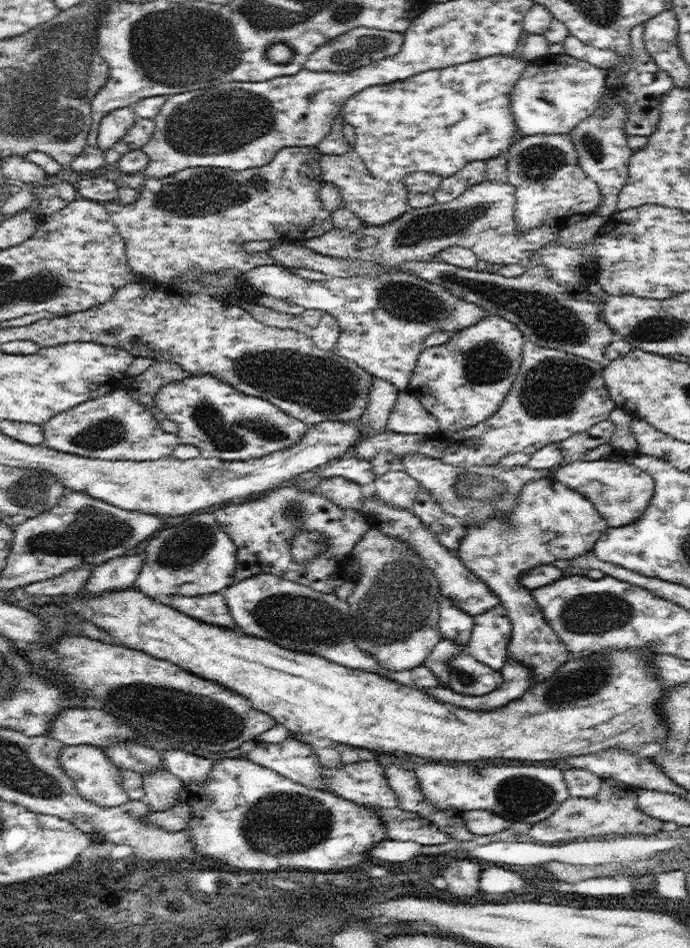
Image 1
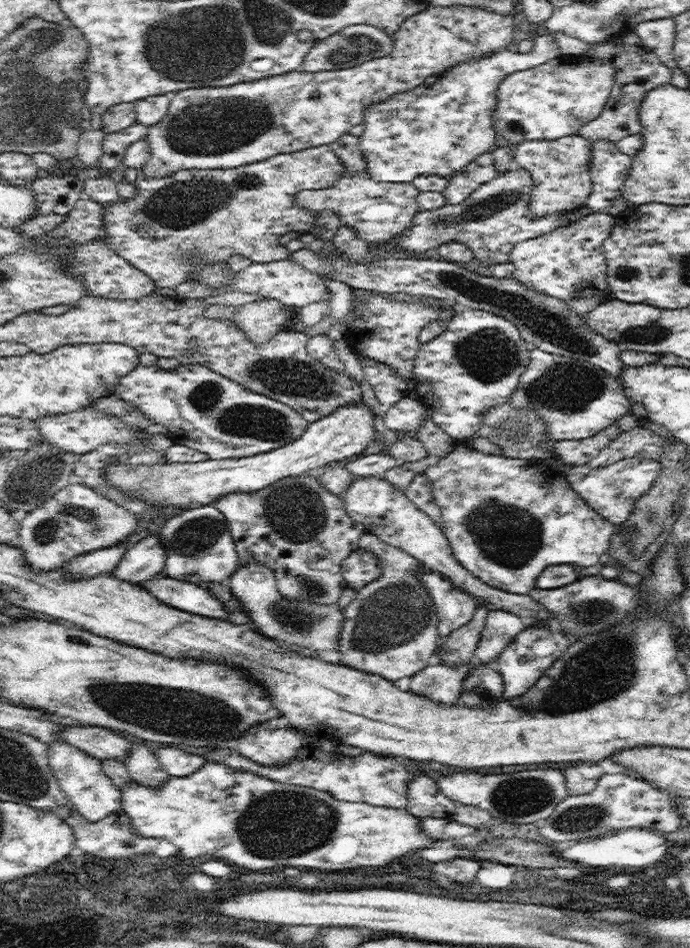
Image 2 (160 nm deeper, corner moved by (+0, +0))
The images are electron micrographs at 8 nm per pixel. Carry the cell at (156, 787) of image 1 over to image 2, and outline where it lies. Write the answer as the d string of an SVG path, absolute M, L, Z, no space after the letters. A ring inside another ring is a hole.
M134 743L124 760L130 778L141 785L158 788L169 779L158 757L144 743Z

